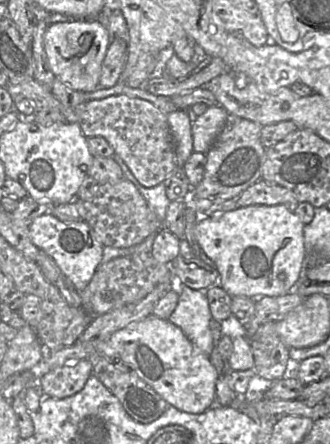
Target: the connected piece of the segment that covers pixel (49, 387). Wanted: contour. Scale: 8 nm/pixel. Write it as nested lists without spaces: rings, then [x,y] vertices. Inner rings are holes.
[[[84,358],[46,372],[39,379],[39,384],[49,397],[67,398],[82,390],[92,374],[92,367],[92,362]]]

